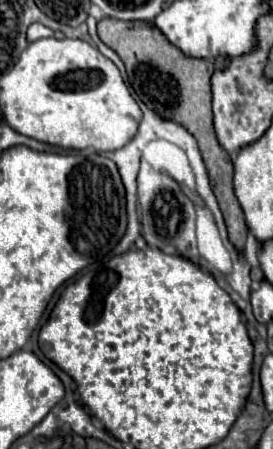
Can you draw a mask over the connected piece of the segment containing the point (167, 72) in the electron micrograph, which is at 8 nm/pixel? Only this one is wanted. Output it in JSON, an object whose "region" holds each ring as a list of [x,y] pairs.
{"region":[[[101,19],[99,21],[99,39],[111,47],[121,61],[127,67],[129,83],[133,85],[135,93],[141,97],[143,103],[147,103],[149,109],[153,109],[159,117],[171,119],[179,125],[183,125],[199,145],[199,151],[203,155],[205,167],[209,171],[209,181],[213,185],[213,193],[217,197],[217,203],[221,207],[229,241],[233,247],[243,253],[245,251],[245,239],[247,239],[247,227],[243,219],[243,211],[239,207],[239,201],[233,193],[233,163],[227,151],[219,147],[219,141],[213,131],[213,113],[211,113],[211,75],[215,71],[213,63],[207,59],[187,59],[185,55],[179,55],[177,47],[171,47],[167,43],[165,35],[153,25],[153,23],[139,23],[139,21],[119,21],[119,19]]]}

